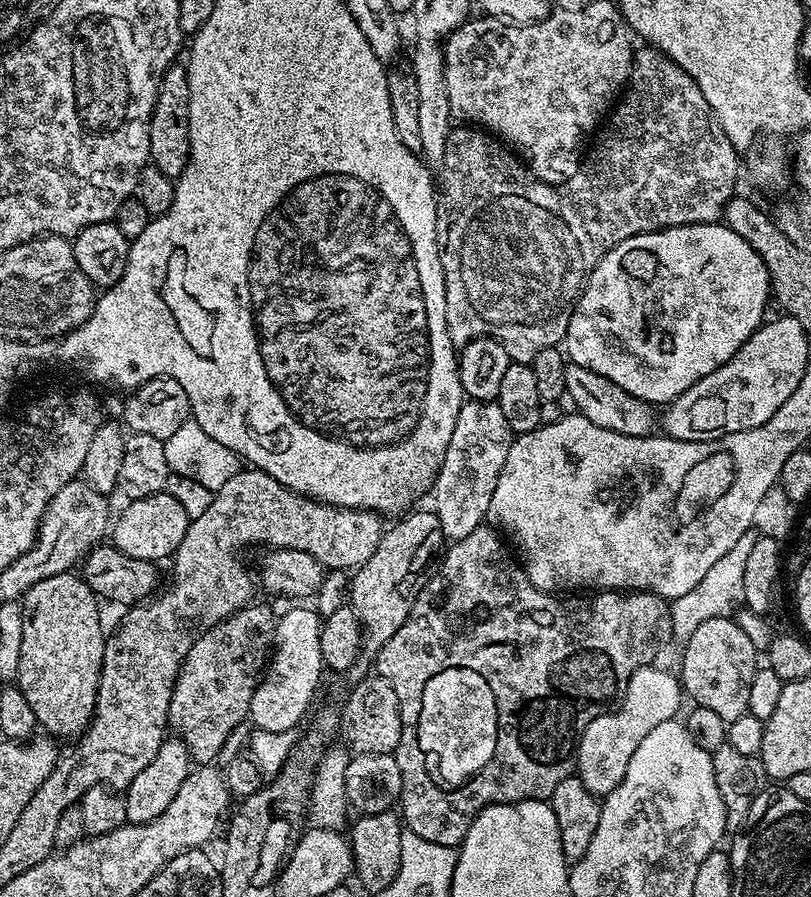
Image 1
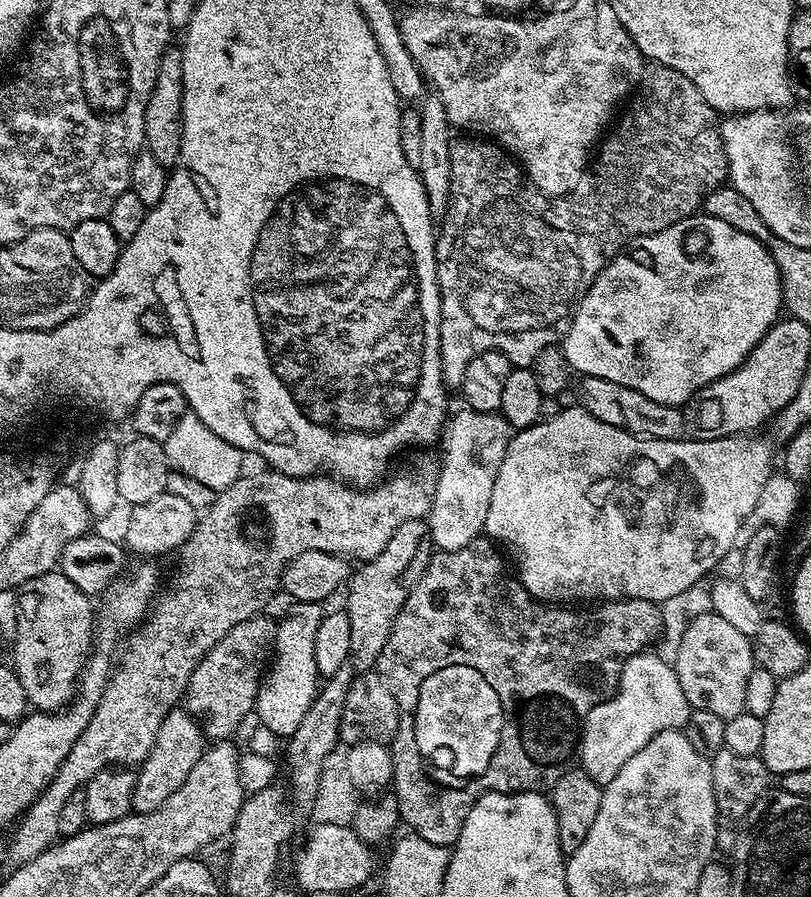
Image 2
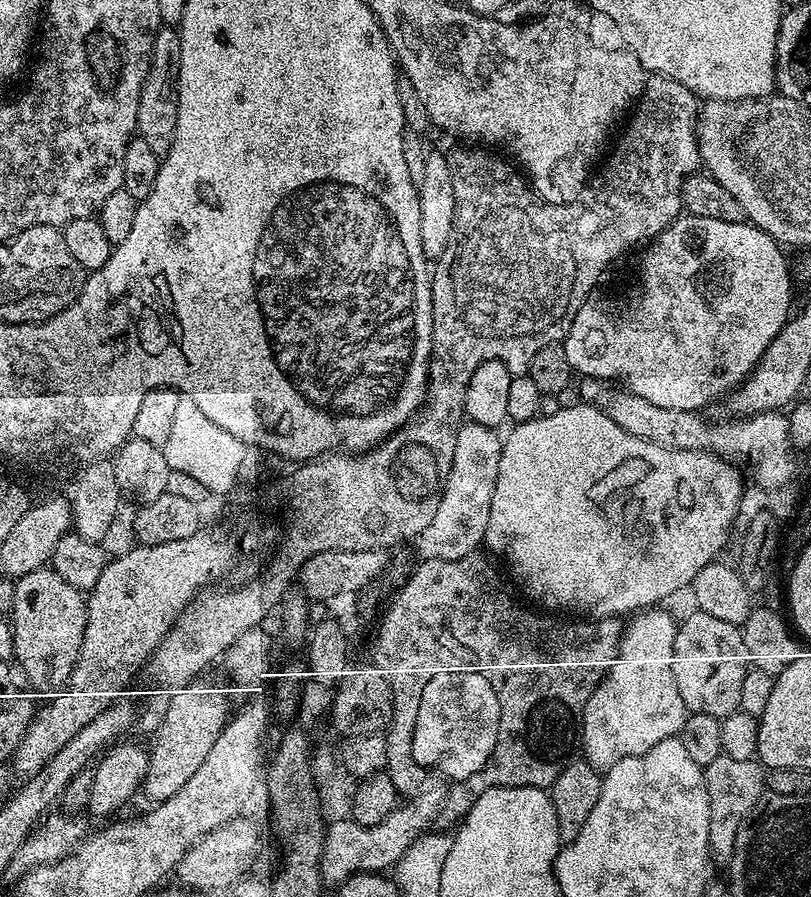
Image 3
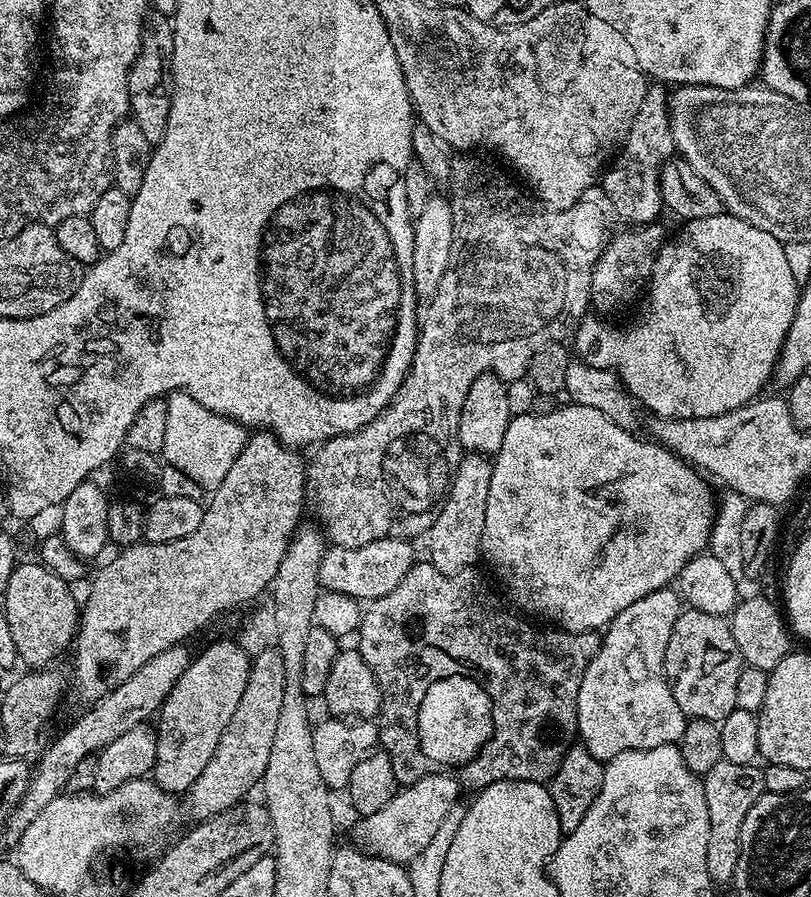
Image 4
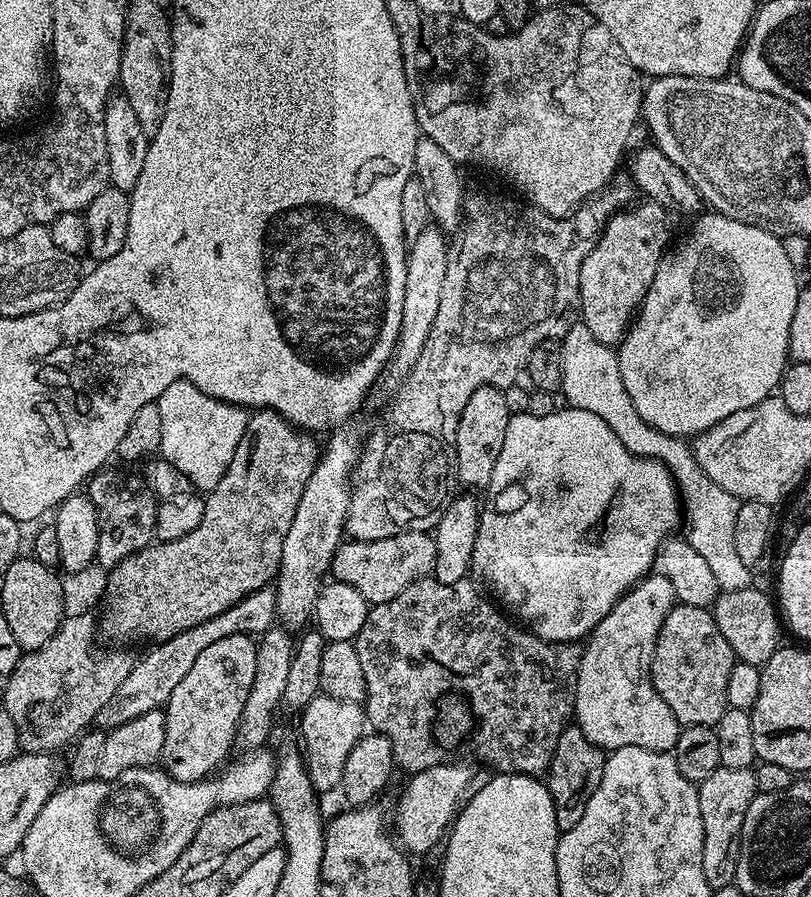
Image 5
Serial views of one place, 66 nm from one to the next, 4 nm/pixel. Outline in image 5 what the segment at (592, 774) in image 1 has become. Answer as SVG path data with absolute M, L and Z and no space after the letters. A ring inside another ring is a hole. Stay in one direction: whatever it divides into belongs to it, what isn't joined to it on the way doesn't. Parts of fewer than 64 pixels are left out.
M649 574L628 589L610 614L588 633L578 666L574 724L594 746L605 750L642 746L655 752L675 749L682 725L674 718L674 710L662 702L662 694L654 690L652 659L662 622L677 603L670 578Z

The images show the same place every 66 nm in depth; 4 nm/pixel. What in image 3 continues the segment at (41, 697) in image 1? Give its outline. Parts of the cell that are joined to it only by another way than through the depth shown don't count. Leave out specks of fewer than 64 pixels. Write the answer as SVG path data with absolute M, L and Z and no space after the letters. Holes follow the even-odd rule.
M48 566L39 568L38 571L36 571L36 572L31 572L30 574L26 574L25 576L19 577L19 579L17 579L15 581L14 585L16 588L14 590L14 600L13 600L12 609L10 611L10 619L12 622L12 633L14 634L14 650L12 651L12 654L13 654L15 663L18 665L18 668L19 668L18 663L20 663L20 668L22 671L24 671L25 678L28 679L29 682L32 683L34 687L36 687L36 688L52 688L51 690L59 690L64 687L64 684L66 683L66 681L68 681L69 674L71 674L72 671L74 670L74 662L78 658L78 654L80 653L80 647L82 646L82 638L84 637L84 631L86 630L86 618L88 617L88 606L86 603L85 593L80 592L74 586L70 586L70 582L66 582L66 578L58 578L58 574L56 572L53 572L51 567L48 567Z

